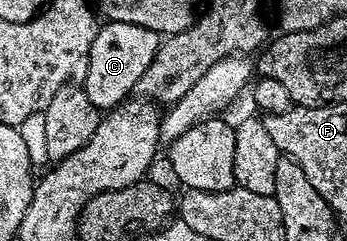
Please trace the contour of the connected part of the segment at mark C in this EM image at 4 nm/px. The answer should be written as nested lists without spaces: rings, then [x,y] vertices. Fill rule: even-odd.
[[[98,33],[95,41],[91,41],[91,57],[87,65],[87,73],[83,86],[91,103],[102,113],[108,113],[130,98],[133,90],[138,90],[144,80],[151,61],[155,61],[155,53],[159,46],[156,34],[137,33],[139,35],[105,35]]]

